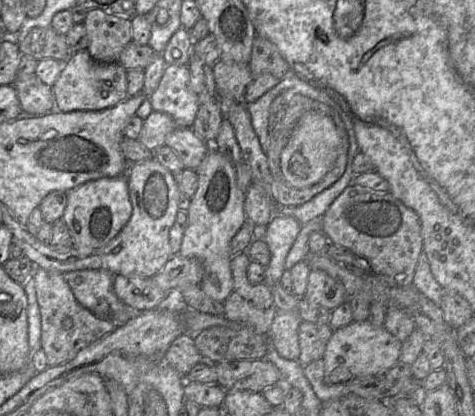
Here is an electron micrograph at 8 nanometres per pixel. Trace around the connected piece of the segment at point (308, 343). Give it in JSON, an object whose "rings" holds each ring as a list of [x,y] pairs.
{"rings":[[[302,321],[299,326],[300,356],[298,362],[307,365],[322,358],[334,330],[328,324]]]}

